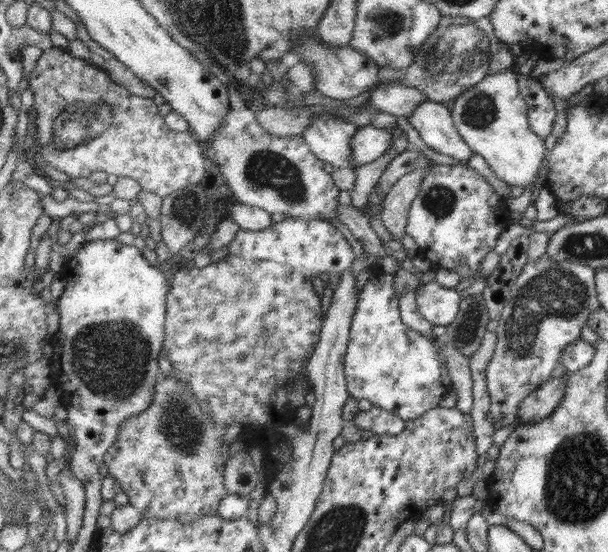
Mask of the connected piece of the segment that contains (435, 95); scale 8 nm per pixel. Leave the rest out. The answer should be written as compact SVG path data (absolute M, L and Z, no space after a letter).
M446 16L440 22L440 26L432 39L424 42L422 48L416 53L413 58L412 66L406 70L398 70L398 68L380 67L380 83L400 83L410 88L417 88L421 90L430 101L437 103L451 103L455 98L459 97L464 91L469 88L475 87L478 83L482 82L490 71L490 60L498 54L500 50L500 43L496 37L494 26L489 19L480 18L476 21L472 18L464 18L458 16Z

